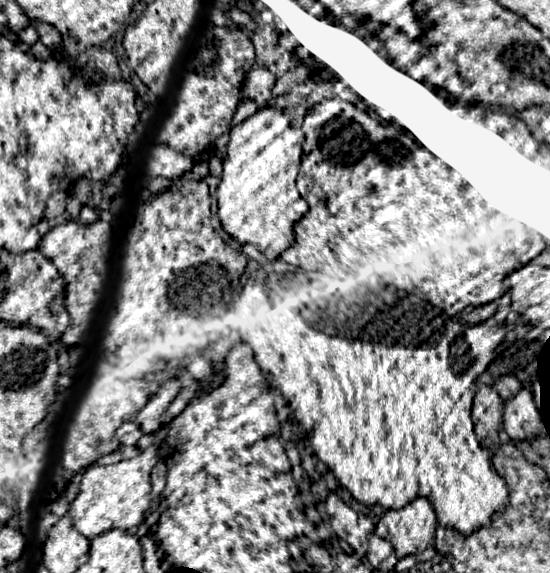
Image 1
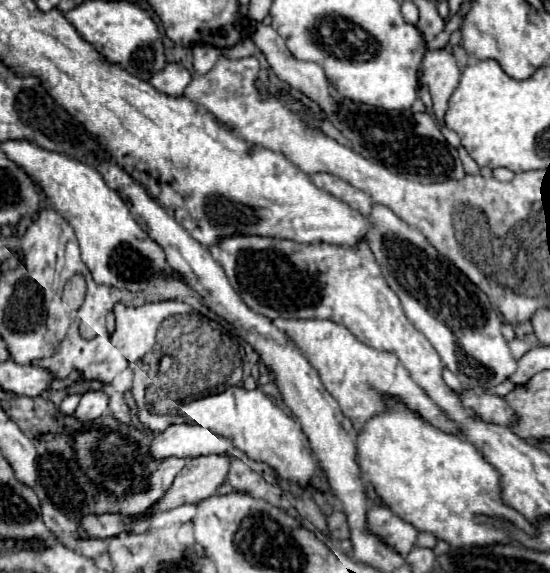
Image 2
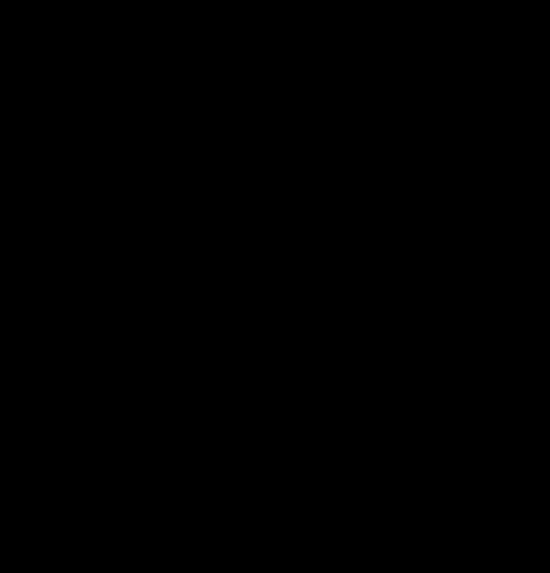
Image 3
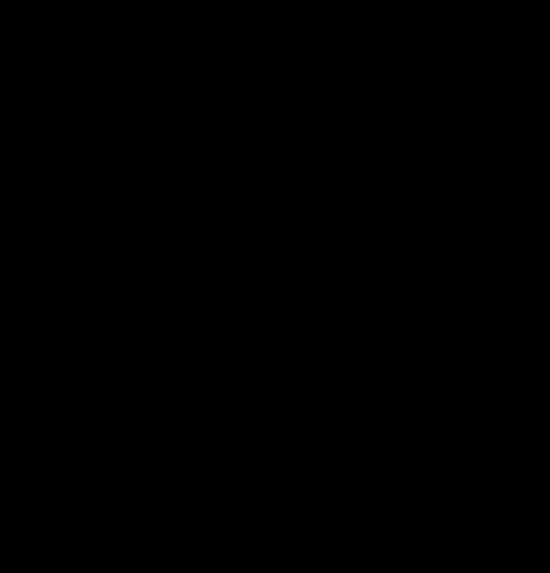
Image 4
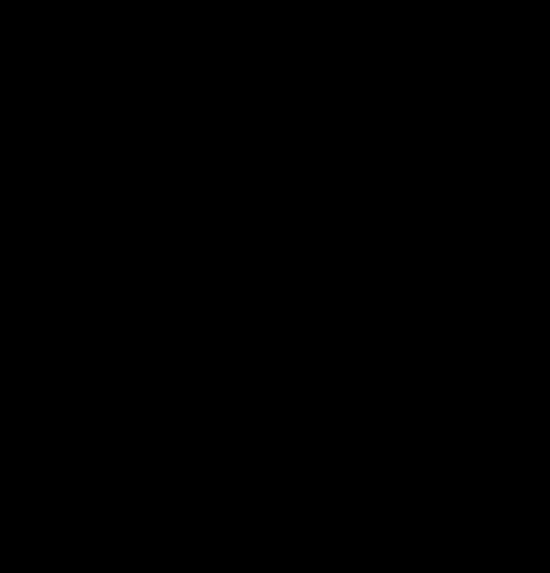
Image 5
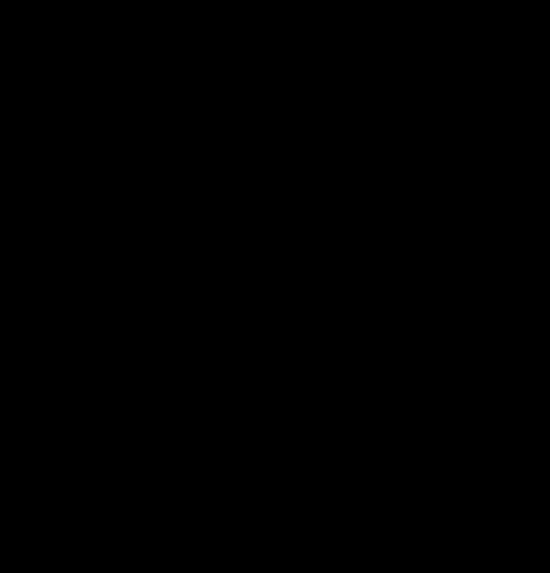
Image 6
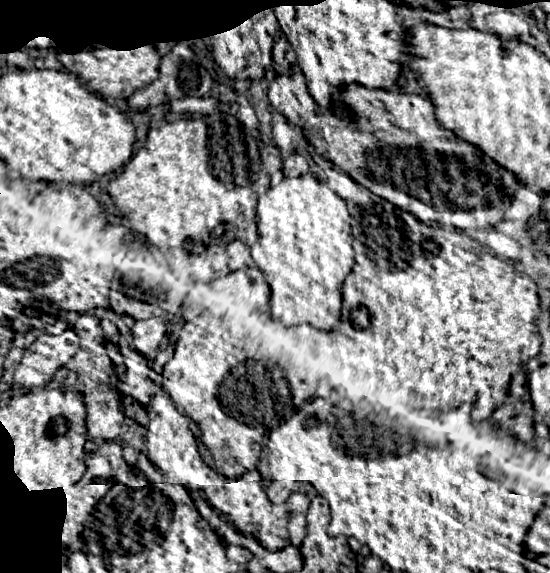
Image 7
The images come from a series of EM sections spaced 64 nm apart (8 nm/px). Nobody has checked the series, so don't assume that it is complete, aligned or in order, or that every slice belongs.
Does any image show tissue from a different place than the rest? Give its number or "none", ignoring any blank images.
2

